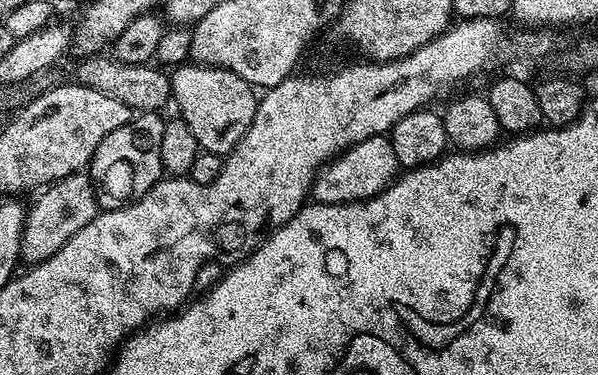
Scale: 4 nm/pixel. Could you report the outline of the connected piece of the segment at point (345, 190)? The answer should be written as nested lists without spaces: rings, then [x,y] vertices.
[[[379,136],[349,146],[329,164],[322,167],[314,179],[312,198],[315,203],[344,204],[345,202],[364,202],[384,192],[395,178],[399,177],[400,167],[396,152],[392,152],[389,137]]]

